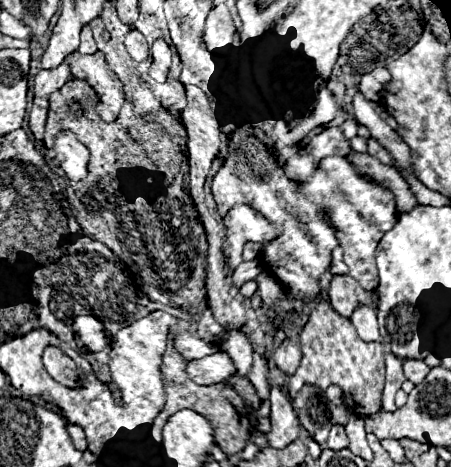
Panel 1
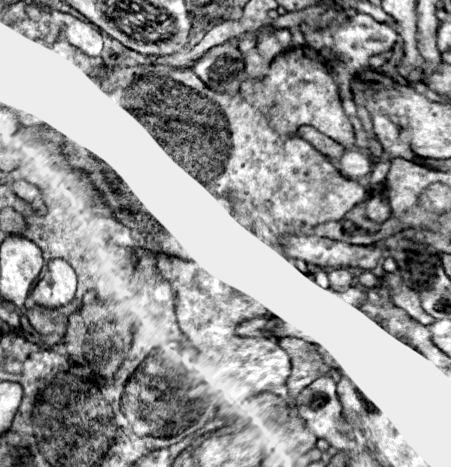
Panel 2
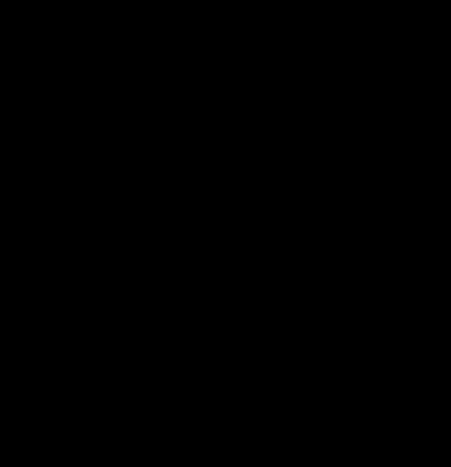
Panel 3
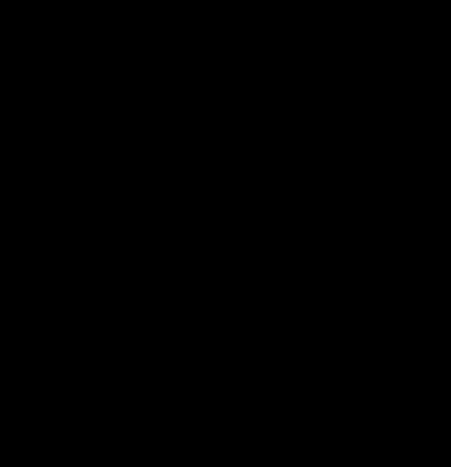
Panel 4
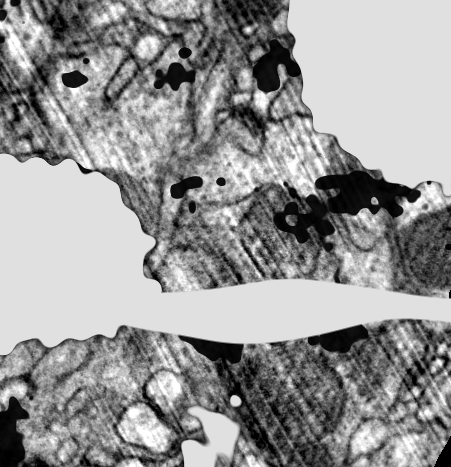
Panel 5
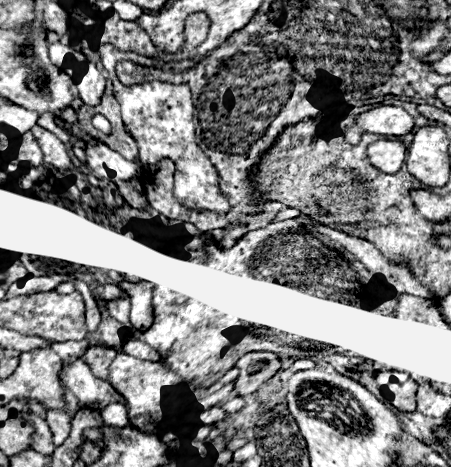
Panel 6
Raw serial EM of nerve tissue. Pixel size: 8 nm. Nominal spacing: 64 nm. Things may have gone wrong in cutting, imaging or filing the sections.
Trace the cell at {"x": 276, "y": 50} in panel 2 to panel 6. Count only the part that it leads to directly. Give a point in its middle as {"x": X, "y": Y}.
{"x": 212, "y": 416}

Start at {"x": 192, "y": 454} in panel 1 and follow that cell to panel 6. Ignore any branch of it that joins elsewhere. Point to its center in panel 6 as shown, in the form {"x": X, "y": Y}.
{"x": 92, "y": 84}

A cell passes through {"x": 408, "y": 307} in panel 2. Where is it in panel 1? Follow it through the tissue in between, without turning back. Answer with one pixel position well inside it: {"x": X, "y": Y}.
{"x": 286, "y": 424}

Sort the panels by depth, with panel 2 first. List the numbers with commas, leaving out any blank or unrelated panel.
2, 5, 6, 1

